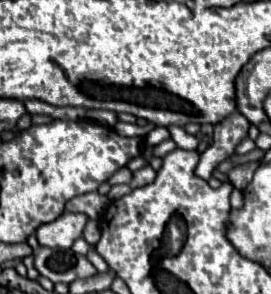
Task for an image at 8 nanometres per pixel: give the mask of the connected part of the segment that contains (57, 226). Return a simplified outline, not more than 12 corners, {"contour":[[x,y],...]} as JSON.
{"contour":[[63,213],[37,229],[45,247],[69,249],[81,237],[87,215]]}

